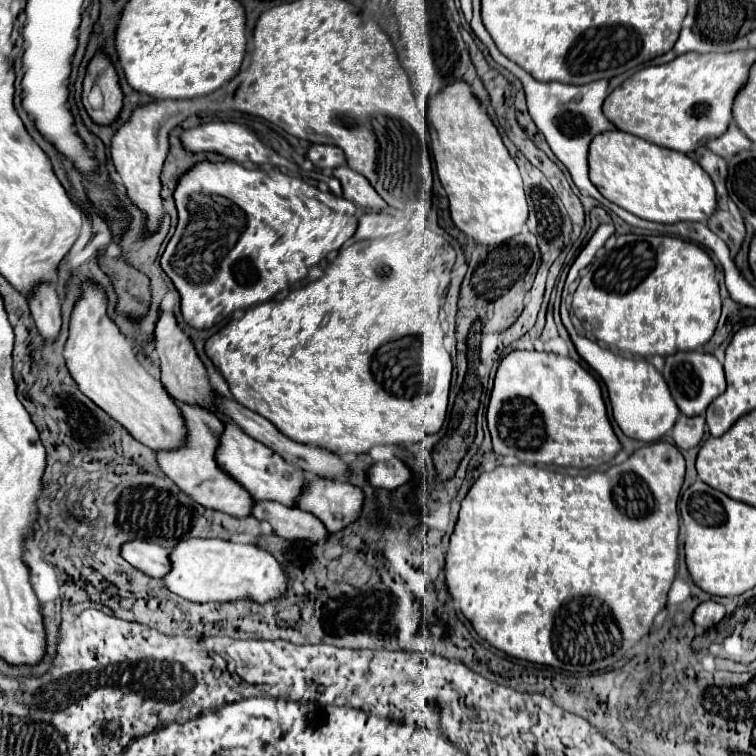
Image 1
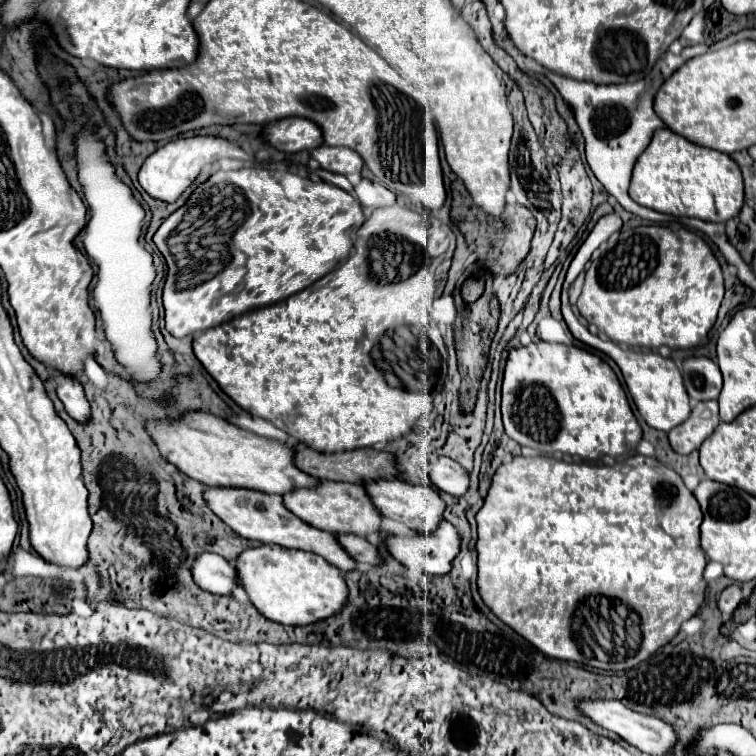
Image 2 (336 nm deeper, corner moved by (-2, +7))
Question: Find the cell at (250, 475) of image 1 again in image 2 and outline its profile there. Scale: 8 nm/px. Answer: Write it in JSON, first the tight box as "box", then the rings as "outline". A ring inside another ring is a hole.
{"box":[284,480,380,536],"outline":[[[318,480],[314,488],[296,488],[284,494],[284,506],[306,524],[326,532],[350,532],[370,536],[380,530],[380,514],[360,484]]]}

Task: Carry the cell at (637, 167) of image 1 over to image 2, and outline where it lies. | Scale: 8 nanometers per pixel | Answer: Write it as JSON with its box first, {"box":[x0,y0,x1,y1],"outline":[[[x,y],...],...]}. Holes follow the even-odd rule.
{"box":[630,128,744,222],"outline":[[[668,128],[654,132],[650,146],[638,156],[630,182],[630,198],[656,212],[692,216],[706,222],[726,222],[738,214],[744,200],[740,168],[728,154],[696,146]]]}

